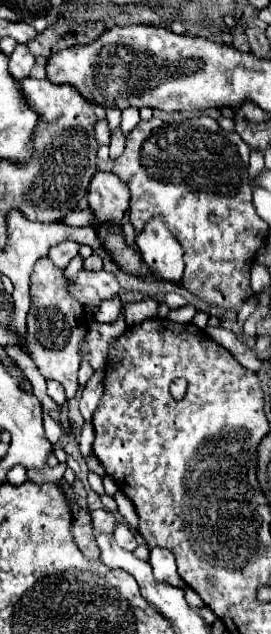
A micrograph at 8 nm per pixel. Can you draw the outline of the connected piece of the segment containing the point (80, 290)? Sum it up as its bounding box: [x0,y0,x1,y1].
[71,270,121,308]

